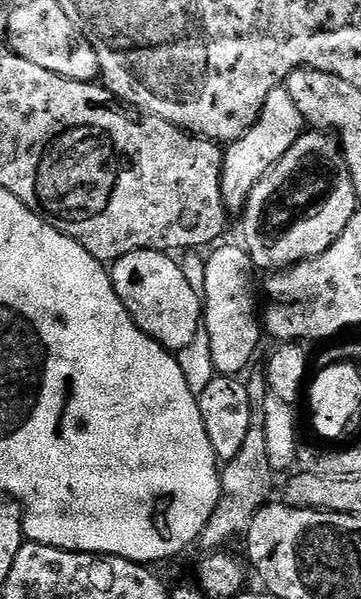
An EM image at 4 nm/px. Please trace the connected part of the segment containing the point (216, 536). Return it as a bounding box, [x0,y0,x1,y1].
[199,364,274,551]

